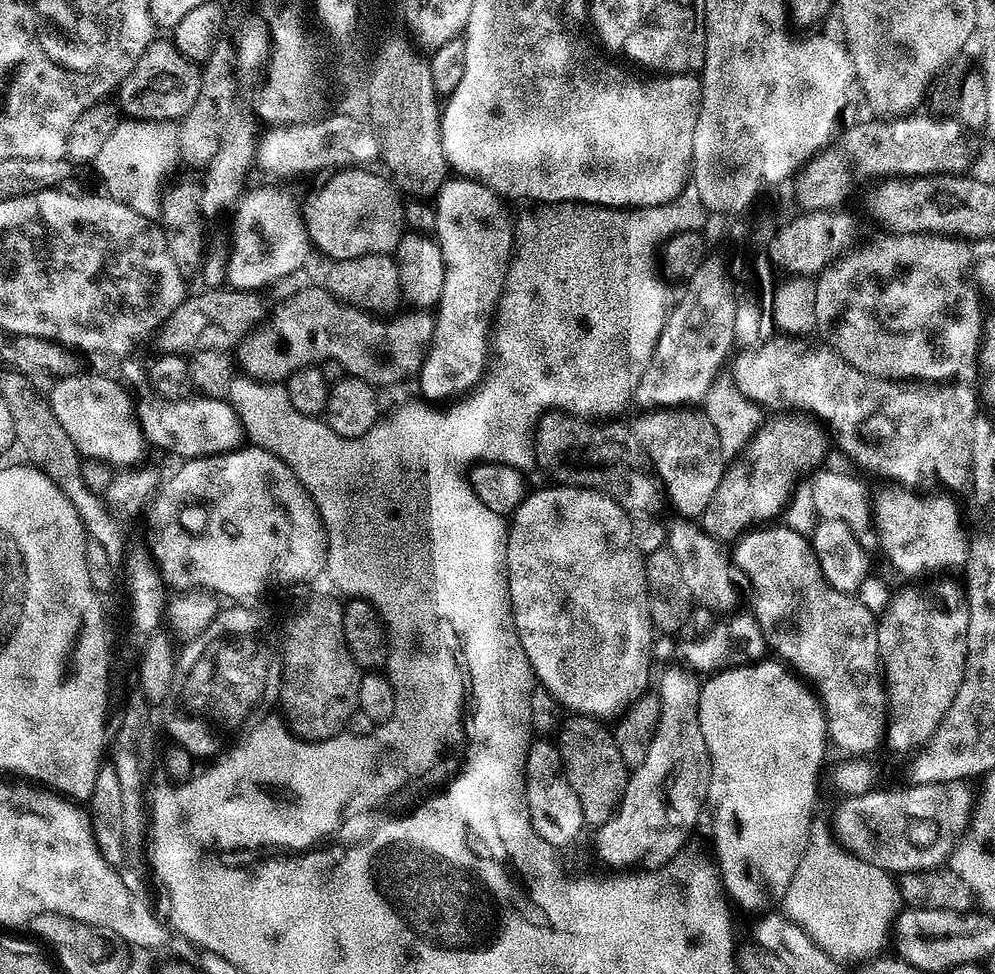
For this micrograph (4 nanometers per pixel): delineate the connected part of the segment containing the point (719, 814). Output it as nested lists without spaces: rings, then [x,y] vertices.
[[[728,670],[725,676],[711,681],[706,692],[706,723],[710,750],[712,751],[712,793],[710,795],[711,807],[716,807],[716,853],[718,854],[718,874],[722,882],[725,901],[733,908],[748,926],[755,926],[767,917],[776,914],[778,898],[782,898],[782,890],[790,882],[794,874],[794,866],[798,866],[798,858],[802,854],[804,840],[808,836],[810,817],[808,811],[814,801],[814,777],[818,763],[816,756],[816,728],[818,732],[818,716],[810,703],[809,697],[799,687],[796,688],[788,680],[780,680],[779,671],[776,670]]]

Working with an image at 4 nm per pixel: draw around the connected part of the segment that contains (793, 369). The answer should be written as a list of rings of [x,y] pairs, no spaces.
[[[784,334],[778,337],[771,337],[767,344],[760,346],[756,355],[741,355],[733,359],[732,379],[745,396],[759,402],[779,394],[798,409],[813,408],[823,412],[838,435],[841,451],[847,453],[858,465],[892,478],[891,481],[914,484],[910,482],[934,473],[954,490],[960,490],[969,483],[970,435],[974,429],[971,423],[968,425],[968,415],[971,417],[974,412],[971,404],[972,389],[894,382],[888,380],[892,378],[854,370],[824,345],[818,344],[816,348],[806,349],[803,339]]]

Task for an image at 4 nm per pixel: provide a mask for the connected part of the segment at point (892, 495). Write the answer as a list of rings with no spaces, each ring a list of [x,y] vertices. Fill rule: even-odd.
[[[891,485],[892,488],[884,488],[882,489],[876,496],[873,497],[872,500],[872,530],[877,541],[877,547],[879,551],[888,558],[889,562],[894,566],[893,569],[896,572],[903,571],[925,571],[931,567],[939,567],[939,566],[958,566],[962,564],[964,558],[964,544],[963,544],[963,535],[961,530],[961,520],[960,520],[960,510],[959,503],[952,497],[952,499],[944,494],[924,494],[922,496],[910,491],[913,489],[899,486],[899,485]]]

